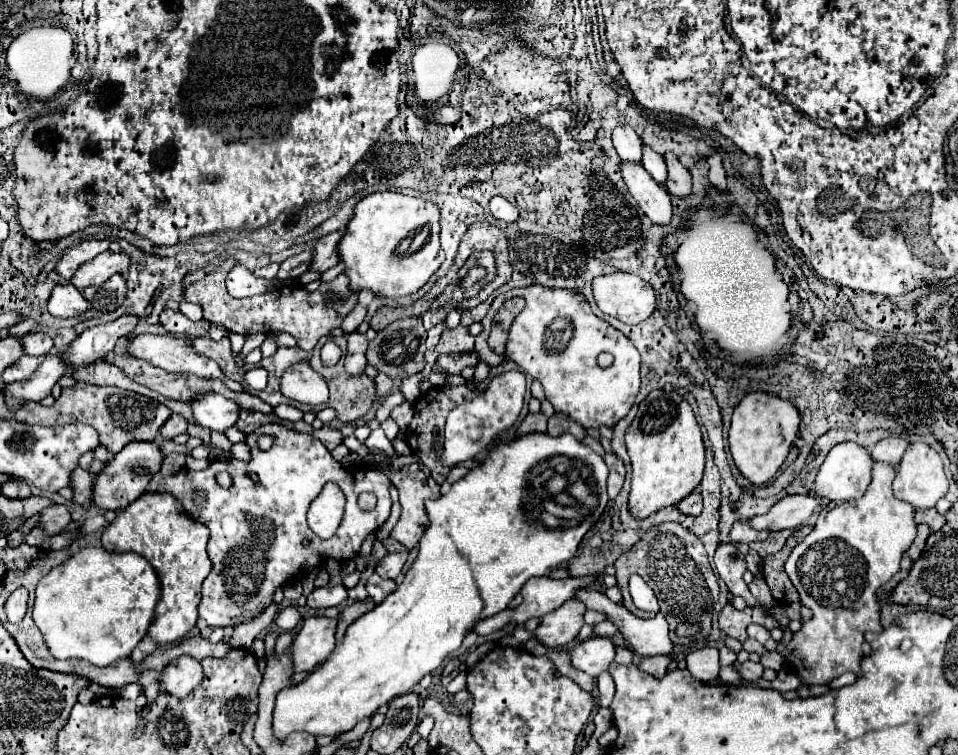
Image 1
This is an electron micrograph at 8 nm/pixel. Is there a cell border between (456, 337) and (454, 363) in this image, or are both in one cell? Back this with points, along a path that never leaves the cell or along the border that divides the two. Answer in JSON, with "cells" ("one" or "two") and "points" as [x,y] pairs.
{"cells":"two","points":[[435,368],[436,362],[440,355],[472,352],[474,349]]}

